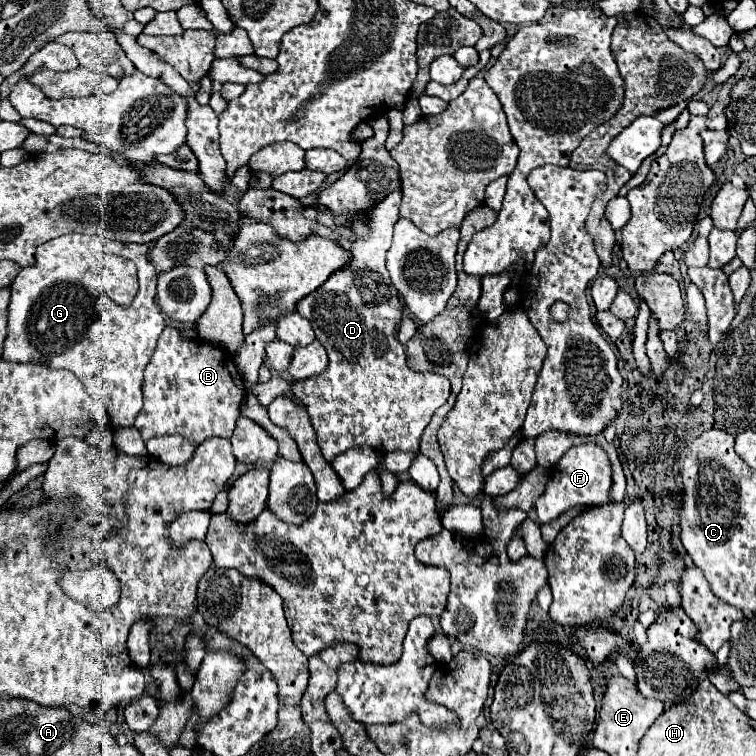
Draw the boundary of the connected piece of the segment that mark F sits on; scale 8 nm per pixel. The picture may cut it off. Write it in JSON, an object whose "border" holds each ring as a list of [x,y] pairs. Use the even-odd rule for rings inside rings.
{"border":[[[586,443],[572,447],[550,471],[546,491],[536,499],[536,513],[540,523],[556,519],[560,513],[578,505],[606,505],[610,503],[612,489],[612,467],[606,451],[598,443]]]}

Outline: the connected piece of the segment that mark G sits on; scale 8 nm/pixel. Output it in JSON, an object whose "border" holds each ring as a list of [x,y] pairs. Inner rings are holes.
{"border":[[[80,233],[62,235],[38,245],[34,265],[24,267],[10,285],[8,337],[2,359],[70,369],[90,395],[102,399],[114,427],[132,425],[142,409],[142,371],[164,329],[164,315],[154,303],[156,273],[146,259],[146,251],[148,245],[120,243]],[[92,249],[136,261],[140,287],[128,307],[114,305],[110,297],[98,295],[88,283],[82,283],[82,271],[68,271],[68,259],[78,259],[74,255],[80,253],[86,257]]]}

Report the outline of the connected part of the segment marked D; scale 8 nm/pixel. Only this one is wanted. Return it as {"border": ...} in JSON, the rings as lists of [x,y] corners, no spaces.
{"border":[[[394,191],[384,201],[374,205],[374,209],[350,217],[346,221],[346,229],[356,235],[356,239],[350,241],[350,261],[346,269],[338,269],[338,273],[332,273],[332,277],[320,289],[310,293],[300,303],[302,315],[306,313],[312,317],[314,311],[314,333],[328,351],[330,363],[324,373],[296,381],[294,397],[298,397],[306,407],[318,437],[318,445],[328,463],[334,461],[336,455],[356,445],[370,445],[378,453],[390,453],[396,449],[418,451],[422,431],[430,423],[432,413],[440,405],[444,405],[450,395],[450,383],[446,377],[434,373],[416,373],[406,365],[406,351],[396,339],[398,325],[402,321],[402,303],[386,271],[386,253],[392,245],[392,229],[398,221],[400,203],[402,193]]]}

